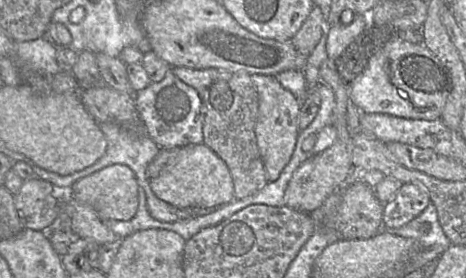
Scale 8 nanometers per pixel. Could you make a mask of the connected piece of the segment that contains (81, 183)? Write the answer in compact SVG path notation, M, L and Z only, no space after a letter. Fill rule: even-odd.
M126 165L107 166L76 181L68 190L68 198L91 207L104 221L131 220L138 209L138 183L134 172Z

